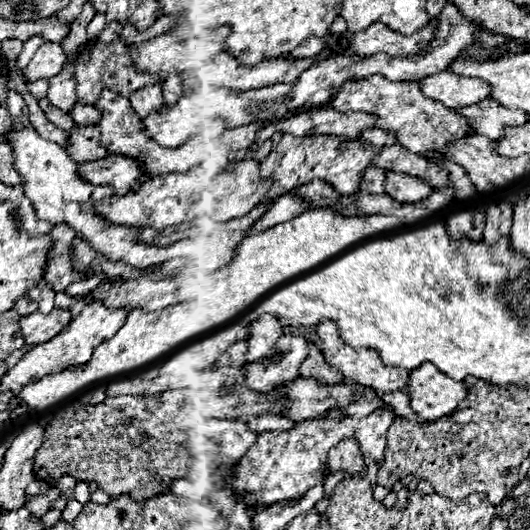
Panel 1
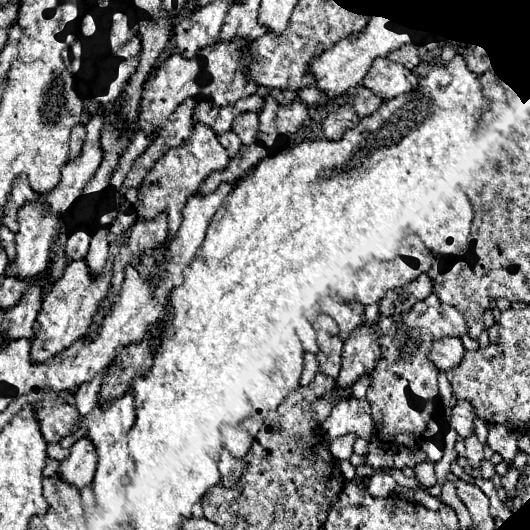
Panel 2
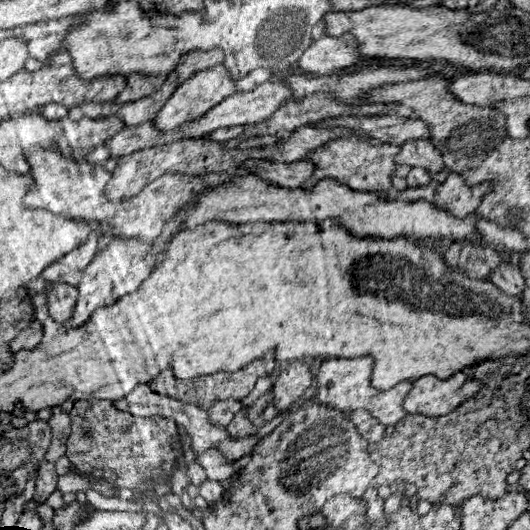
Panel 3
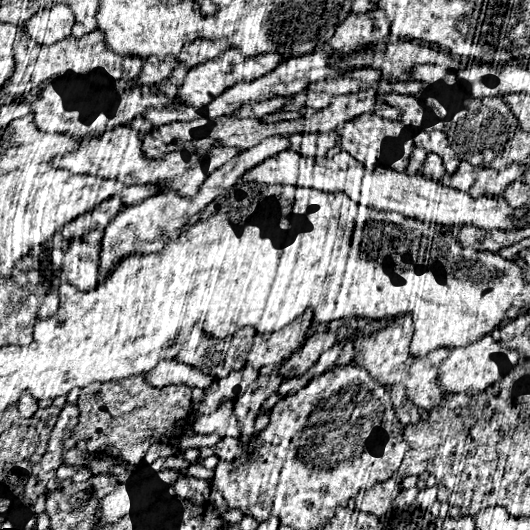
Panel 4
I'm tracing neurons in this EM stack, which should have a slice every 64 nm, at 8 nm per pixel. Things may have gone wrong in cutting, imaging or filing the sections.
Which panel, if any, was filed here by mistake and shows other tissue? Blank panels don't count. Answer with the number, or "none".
none

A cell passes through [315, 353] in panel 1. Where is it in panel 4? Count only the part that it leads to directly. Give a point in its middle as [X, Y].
[296, 367]

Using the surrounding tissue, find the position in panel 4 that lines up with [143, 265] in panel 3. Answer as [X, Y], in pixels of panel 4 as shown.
[177, 226]

